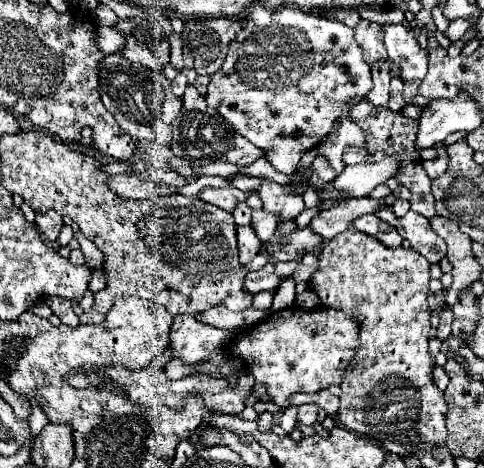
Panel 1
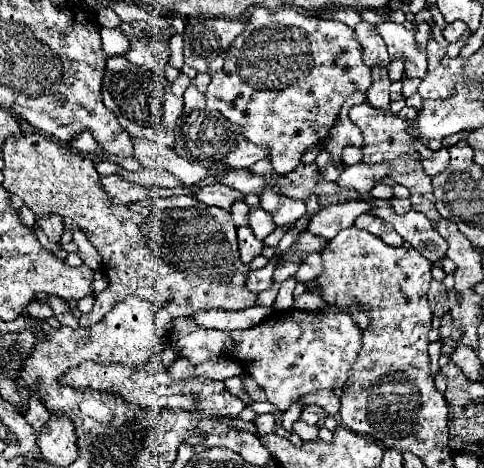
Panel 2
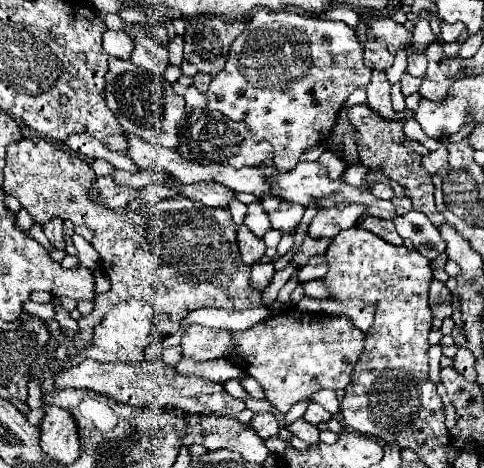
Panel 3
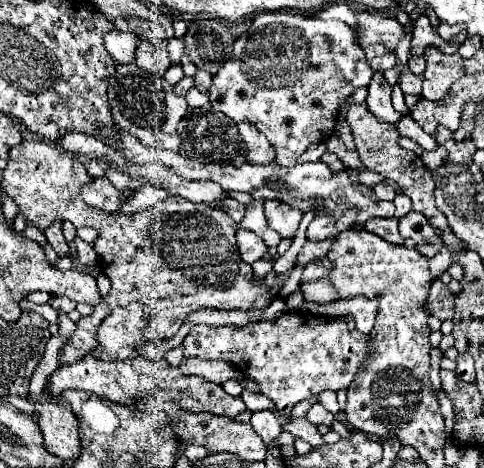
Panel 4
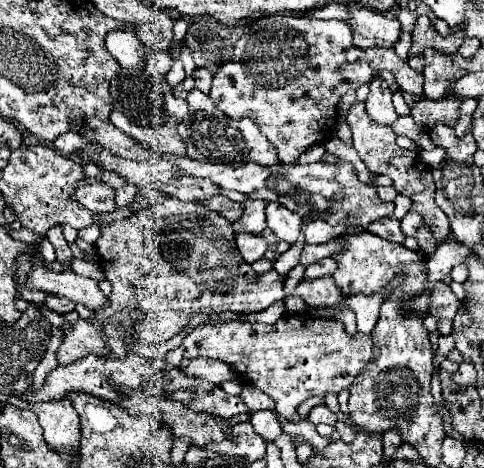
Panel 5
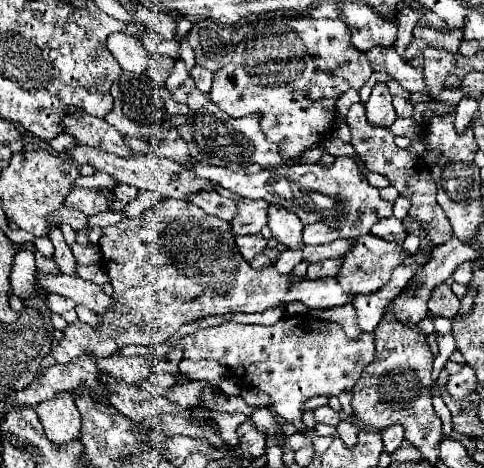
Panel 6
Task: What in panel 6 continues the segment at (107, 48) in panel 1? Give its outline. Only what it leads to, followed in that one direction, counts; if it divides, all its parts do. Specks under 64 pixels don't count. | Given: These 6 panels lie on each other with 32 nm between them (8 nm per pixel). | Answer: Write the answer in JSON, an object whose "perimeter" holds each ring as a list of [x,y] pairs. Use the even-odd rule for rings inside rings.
{"perimeter":[[[112,34],[108,36],[106,44],[112,56],[120,62],[122,70],[128,70],[134,74],[144,74],[150,70],[150,56],[139,40],[124,34]]]}

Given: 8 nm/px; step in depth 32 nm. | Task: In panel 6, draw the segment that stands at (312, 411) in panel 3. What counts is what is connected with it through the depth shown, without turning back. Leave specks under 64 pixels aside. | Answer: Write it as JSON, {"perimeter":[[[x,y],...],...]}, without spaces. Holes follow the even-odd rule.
{"perimeter":[[[322,406],[322,408],[316,408],[314,410],[314,416],[316,416],[316,422],[322,422],[322,424],[330,424],[330,426],[338,426],[338,422],[342,420],[338,412],[334,412],[330,406]]]}

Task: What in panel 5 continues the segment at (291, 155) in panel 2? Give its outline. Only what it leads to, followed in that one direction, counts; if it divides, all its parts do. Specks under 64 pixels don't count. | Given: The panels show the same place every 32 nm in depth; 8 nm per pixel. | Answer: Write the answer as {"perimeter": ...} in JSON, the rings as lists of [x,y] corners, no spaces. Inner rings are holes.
{"perimeter":[[[276,14],[256,20],[248,34],[244,34],[236,46],[232,62],[224,64],[212,80],[210,98],[218,110],[226,116],[240,120],[252,118],[262,134],[278,148],[282,164],[294,164],[302,152],[312,144],[326,142],[334,126],[334,112],[338,100],[348,92],[356,90],[362,84],[368,84],[372,78],[372,68],[368,66],[364,50],[352,44],[352,32],[342,20],[316,20],[312,16],[290,16]]]}

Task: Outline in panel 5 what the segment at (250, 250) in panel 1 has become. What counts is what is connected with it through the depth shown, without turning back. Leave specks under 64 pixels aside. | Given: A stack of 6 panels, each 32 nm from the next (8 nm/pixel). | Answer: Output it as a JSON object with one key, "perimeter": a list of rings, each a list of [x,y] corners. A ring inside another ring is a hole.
{"perimeter":[[[236,234],[236,246],[246,262],[254,262],[268,250],[268,244],[262,236],[248,236],[248,234]]]}

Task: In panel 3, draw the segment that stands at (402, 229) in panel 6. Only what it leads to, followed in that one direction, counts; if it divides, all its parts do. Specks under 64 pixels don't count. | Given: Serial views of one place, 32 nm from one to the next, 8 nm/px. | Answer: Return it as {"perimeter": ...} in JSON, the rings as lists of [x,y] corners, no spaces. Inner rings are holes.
{"perimeter":[[[370,216],[370,218],[366,218],[366,220],[360,220],[358,226],[364,228],[364,230],[368,230],[368,232],[374,232],[376,236],[384,238],[386,242],[390,242],[390,244],[394,244],[394,246],[404,244],[404,240],[398,236],[396,226],[394,226],[392,220],[382,220],[382,218],[372,218],[372,216]]]}

